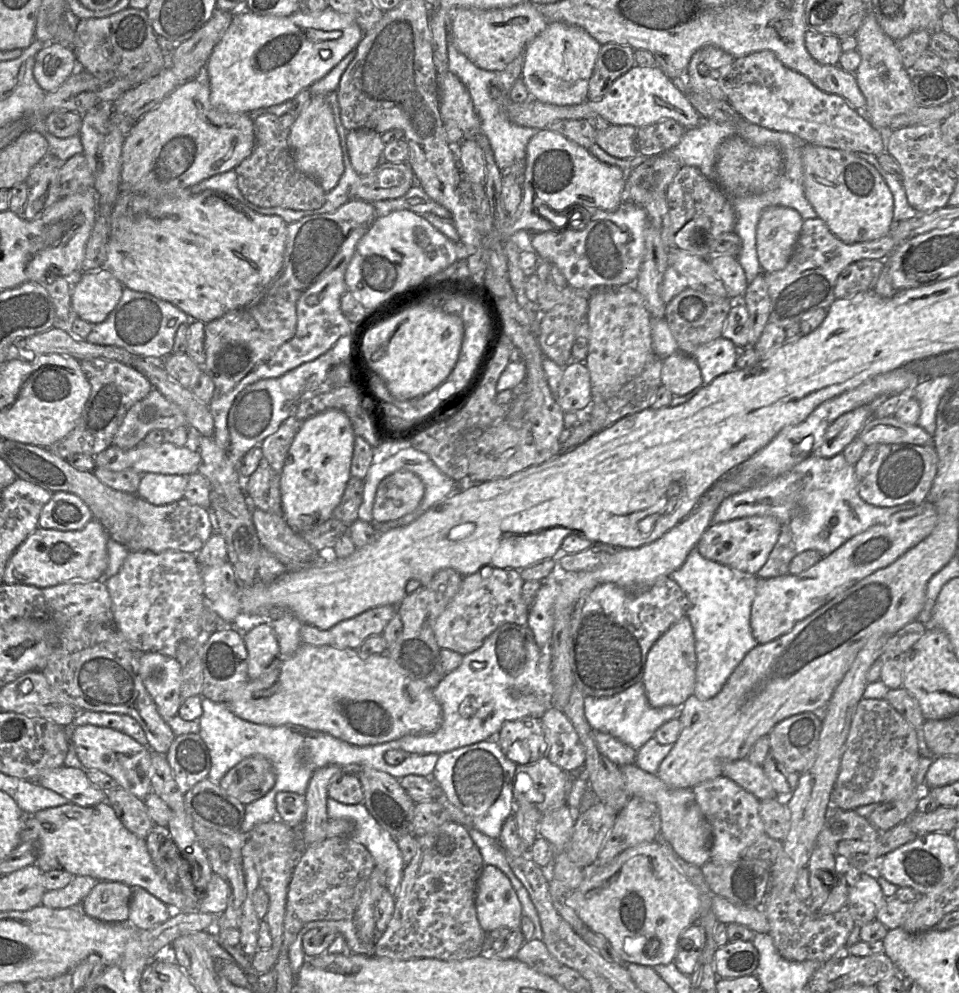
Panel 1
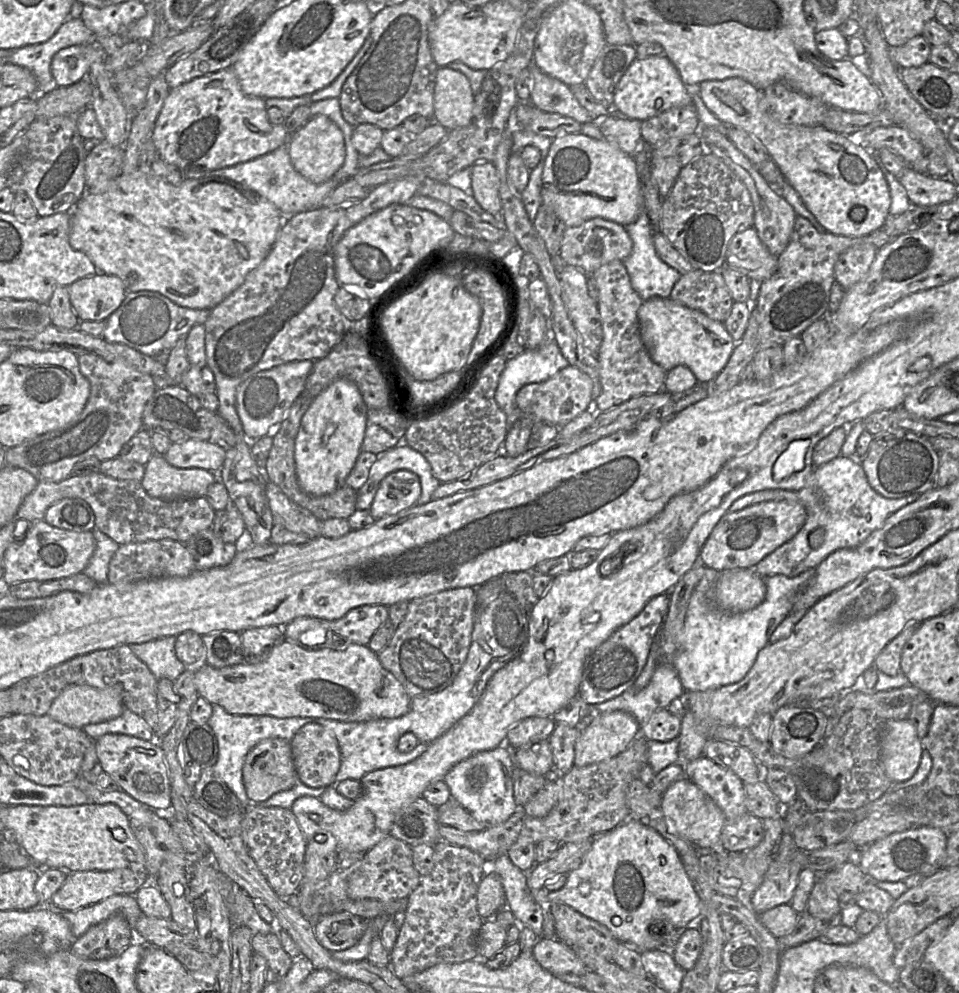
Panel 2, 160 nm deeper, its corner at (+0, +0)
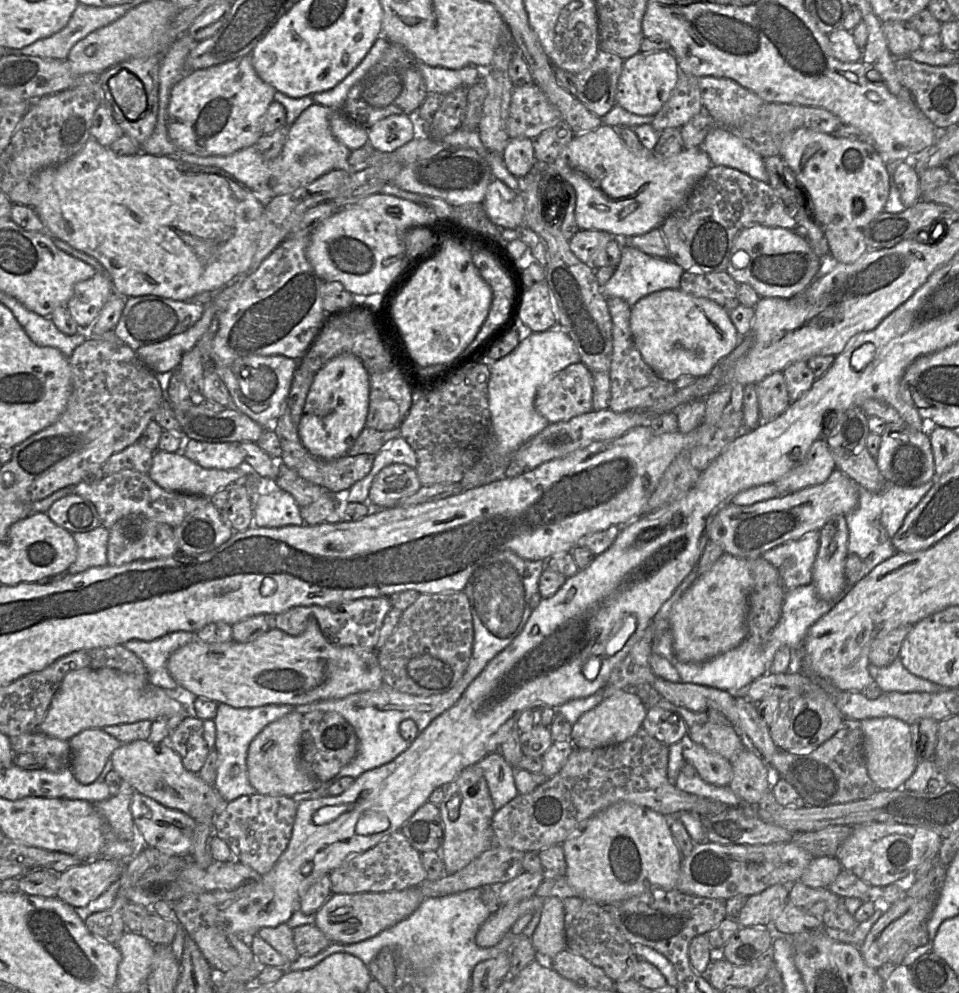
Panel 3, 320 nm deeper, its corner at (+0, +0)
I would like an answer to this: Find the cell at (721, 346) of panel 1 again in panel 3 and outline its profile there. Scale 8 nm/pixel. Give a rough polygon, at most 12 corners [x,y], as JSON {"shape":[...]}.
{"shape":[[681,289],[631,307],[644,361],[707,375],[741,338],[726,309]]}

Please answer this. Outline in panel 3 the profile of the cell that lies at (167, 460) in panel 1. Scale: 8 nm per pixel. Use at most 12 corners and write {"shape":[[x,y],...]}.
{"shape":[[190,440],[182,454],[207,469],[245,466],[240,443]]}

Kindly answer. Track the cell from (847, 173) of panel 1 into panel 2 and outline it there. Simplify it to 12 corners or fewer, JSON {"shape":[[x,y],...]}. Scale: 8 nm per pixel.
{"shape":[[739,77],[696,91],[764,145],[827,232],[890,215],[873,153],[823,126],[780,122]]}

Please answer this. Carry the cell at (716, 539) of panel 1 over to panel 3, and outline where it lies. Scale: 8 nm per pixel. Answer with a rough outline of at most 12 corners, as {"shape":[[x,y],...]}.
{"shape":[[835,469],[823,482],[751,505],[709,525],[724,553],[746,559],[858,505]]}

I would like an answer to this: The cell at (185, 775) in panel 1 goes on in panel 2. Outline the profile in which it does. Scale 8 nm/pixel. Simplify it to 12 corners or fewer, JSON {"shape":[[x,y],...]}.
{"shape":[[189,722],[179,745],[185,781],[213,767],[218,743],[207,724]]}

